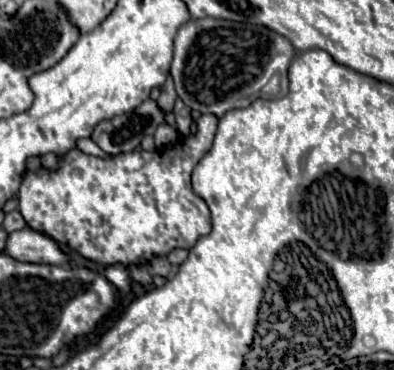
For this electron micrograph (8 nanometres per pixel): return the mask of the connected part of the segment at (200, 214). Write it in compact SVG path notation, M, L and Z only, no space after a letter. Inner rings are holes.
M206 113L198 119L196 135L184 137L174 147L164 151L130 151L110 159L86 155L78 149L66 153L64 165L58 169L40 169L26 173L18 191L18 211L28 227L46 233L56 243L66 245L98 265L144 265L154 255L166 257L174 249L192 249L196 241L210 233L208 205L192 191L190 175L196 163L206 155L218 127L218 117Z

